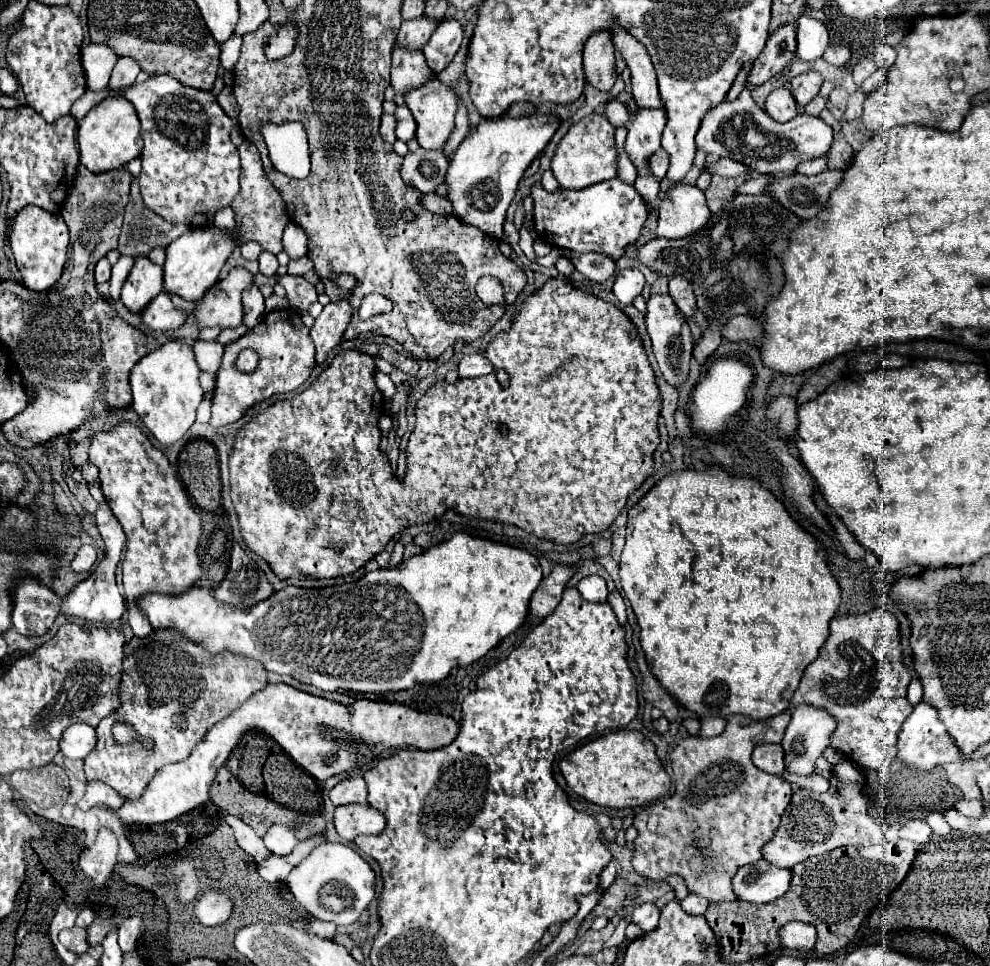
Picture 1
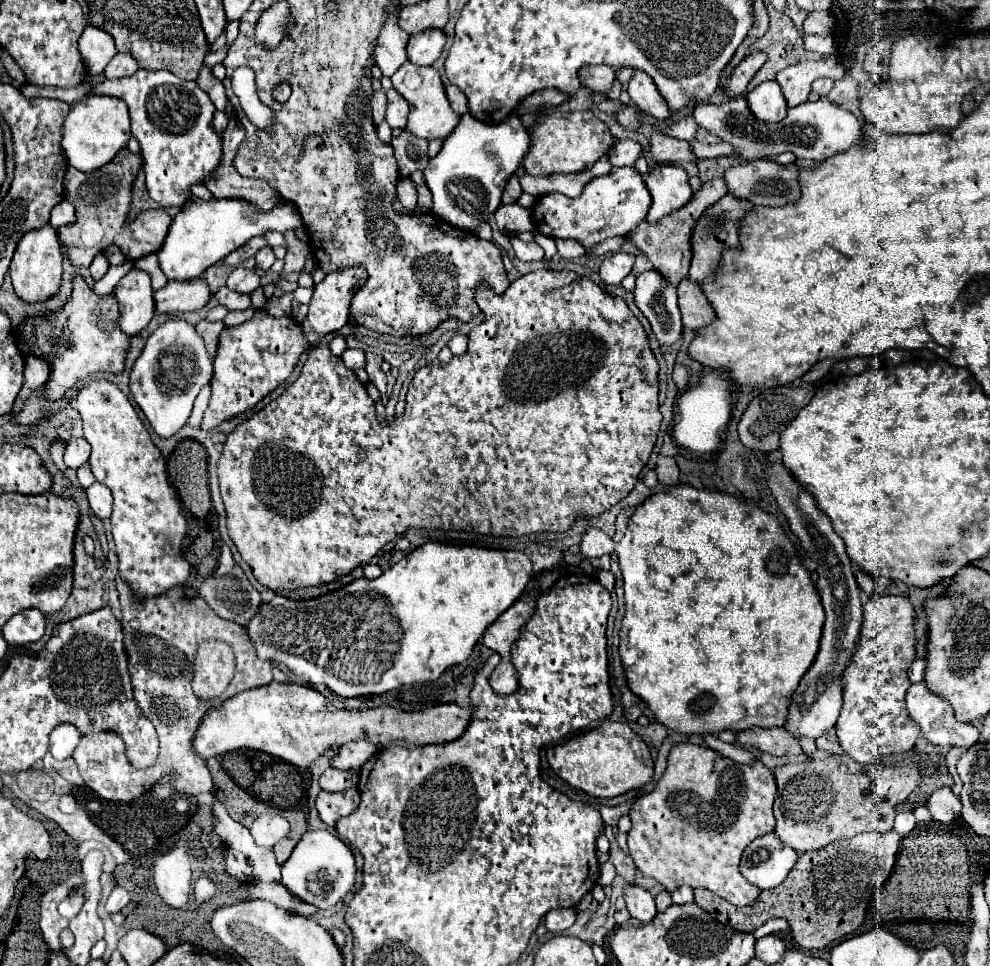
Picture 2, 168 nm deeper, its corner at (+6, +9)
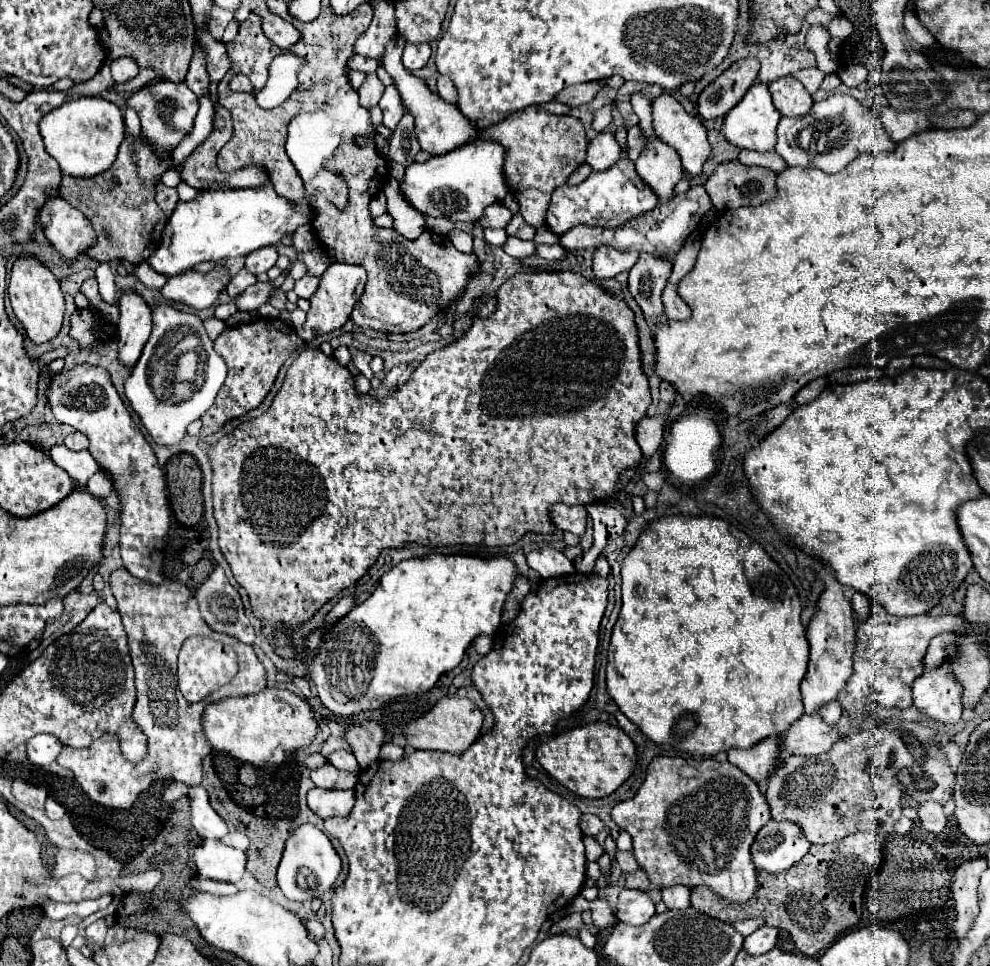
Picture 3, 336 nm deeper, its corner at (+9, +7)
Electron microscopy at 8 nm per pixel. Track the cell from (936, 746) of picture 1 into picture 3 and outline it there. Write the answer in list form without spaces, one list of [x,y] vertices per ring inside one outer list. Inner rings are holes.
[[[948,665],[922,673],[912,685],[912,699],[918,713],[924,717],[944,723],[958,725],[962,719],[962,687],[950,675]]]

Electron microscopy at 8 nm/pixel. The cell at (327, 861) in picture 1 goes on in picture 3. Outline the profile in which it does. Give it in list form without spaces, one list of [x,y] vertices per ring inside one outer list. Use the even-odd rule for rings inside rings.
[[[302,825],[294,829],[290,839],[286,841],[284,855],[278,865],[278,887],[292,901],[308,901],[314,897],[322,897],[326,891],[330,891],[338,881],[340,871],[342,861],[326,833],[314,825]]]

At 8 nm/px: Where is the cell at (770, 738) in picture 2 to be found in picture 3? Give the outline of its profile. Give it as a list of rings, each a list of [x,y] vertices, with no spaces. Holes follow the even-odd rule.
[[[804,715],[788,731],[780,735],[782,755],[822,755],[838,741],[838,731],[816,715]]]

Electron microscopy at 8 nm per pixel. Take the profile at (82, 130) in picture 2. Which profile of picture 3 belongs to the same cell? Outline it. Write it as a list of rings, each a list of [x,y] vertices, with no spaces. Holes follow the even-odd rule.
[[[78,97],[50,111],[40,121],[40,135],[46,151],[58,161],[62,173],[72,177],[94,177],[110,169],[118,147],[126,137],[120,109],[102,97]]]

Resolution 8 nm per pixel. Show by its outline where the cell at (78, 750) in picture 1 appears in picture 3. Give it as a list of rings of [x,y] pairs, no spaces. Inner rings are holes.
[[[36,735],[28,741],[28,757],[34,765],[40,765],[40,767],[54,763],[62,749],[64,745],[58,743],[54,735]]]

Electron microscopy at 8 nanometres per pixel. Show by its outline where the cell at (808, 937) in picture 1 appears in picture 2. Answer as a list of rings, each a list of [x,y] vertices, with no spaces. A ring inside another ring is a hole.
[[[769,919],[769,921],[763,923],[761,927],[757,927],[757,929],[753,931],[753,935],[755,935],[755,939],[759,939],[759,937],[763,937],[763,935],[781,933],[781,931],[789,931],[787,921],[785,921],[785,919]]]

